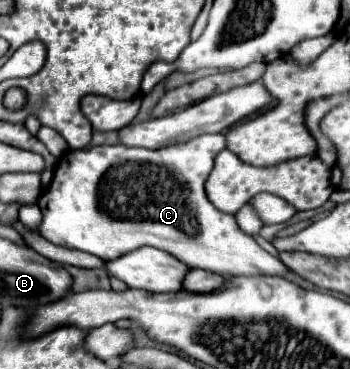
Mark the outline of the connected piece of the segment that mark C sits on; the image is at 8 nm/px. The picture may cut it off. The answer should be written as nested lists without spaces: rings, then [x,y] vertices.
[[[202,134],[184,144],[160,150],[128,148],[122,144],[72,150],[58,160],[54,182],[38,200],[44,216],[40,234],[56,246],[88,252],[102,258],[104,262],[136,248],[152,246],[172,254],[188,268],[202,268],[220,276],[286,276],[292,270],[280,258],[262,250],[252,236],[238,228],[234,216],[216,210],[204,194],[204,182],[212,172],[214,158],[224,148],[224,134]]]

